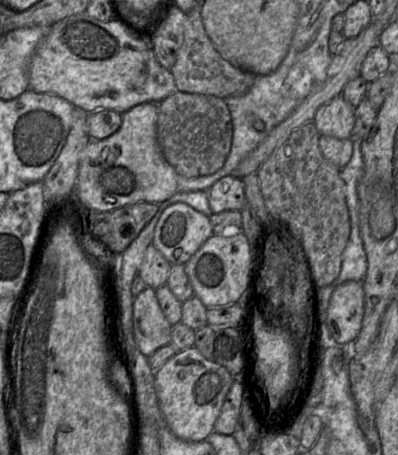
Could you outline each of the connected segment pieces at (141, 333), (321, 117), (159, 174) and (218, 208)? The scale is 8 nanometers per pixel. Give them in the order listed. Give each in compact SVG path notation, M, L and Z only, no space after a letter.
M146 287L134 297L133 301L134 339L139 350L146 357L170 344L172 337L172 325L160 307L155 290Z
M338 95L317 109L312 122L320 135L347 139L355 123L355 108Z
M142 103L122 115L120 128L103 140L91 140L82 152L76 178L75 198L84 212L114 211L140 202L160 204L177 192L178 174L167 162L157 140L158 104Z
M231 174L216 181L207 193L213 213L241 211L247 204L242 179Z

